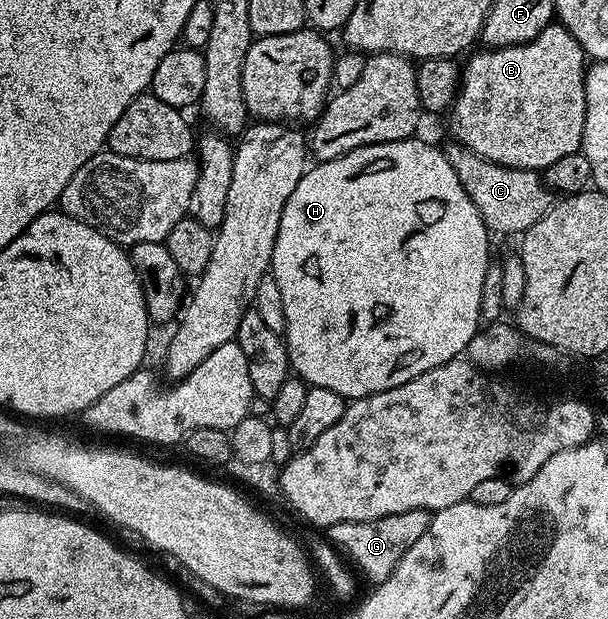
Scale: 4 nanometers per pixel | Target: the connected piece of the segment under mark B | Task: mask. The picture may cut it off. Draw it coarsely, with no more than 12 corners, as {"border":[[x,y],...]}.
{"border":[[562,24],[468,55],[460,145],[545,171],[578,153],[587,55]]}

